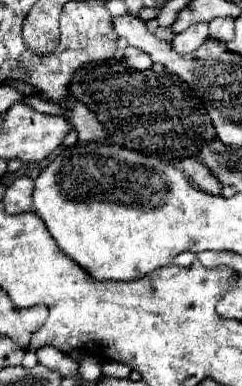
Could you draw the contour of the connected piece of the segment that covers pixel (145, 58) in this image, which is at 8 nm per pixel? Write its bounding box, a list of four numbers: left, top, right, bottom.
[125,47,153,71]

